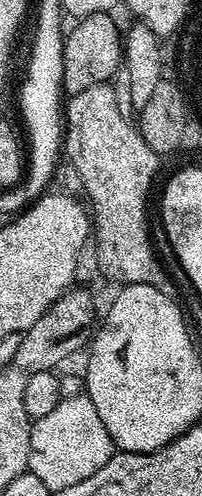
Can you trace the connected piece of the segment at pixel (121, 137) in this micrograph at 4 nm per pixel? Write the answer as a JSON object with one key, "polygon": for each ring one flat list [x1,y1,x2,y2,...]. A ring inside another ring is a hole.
{"polygon":[[111,82,94,84,66,101,63,138,65,158,73,162,84,182,84,193,89,201,90,215,93,217,93,244,95,240,95,256,99,259,100,270,109,279,116,280,116,285,119,286,159,286,164,283,162,280,165,280,165,269,157,255,157,248,151,245,151,232,147,229,147,191,155,180,155,171,159,168,161,156,148,146,138,127,132,121,131,124,127,121,126,114,119,109,119,96,115,93,113,85]]}

